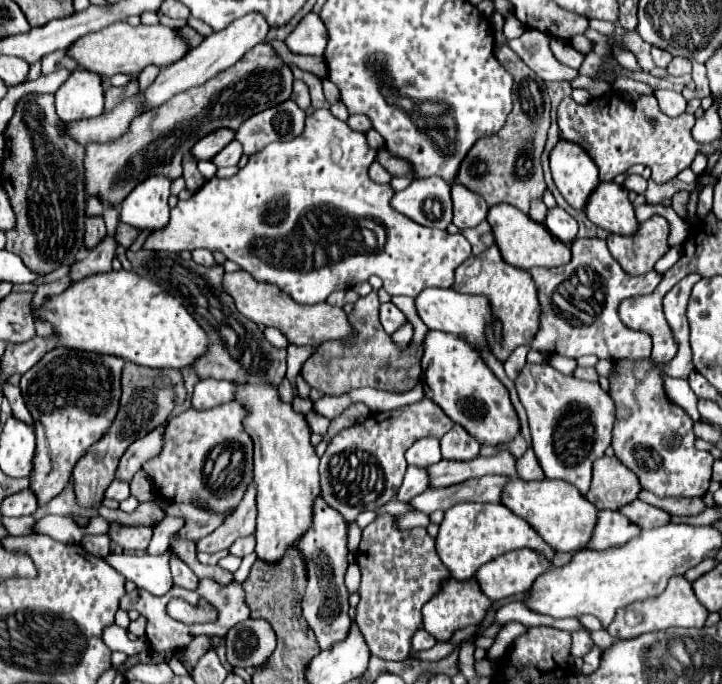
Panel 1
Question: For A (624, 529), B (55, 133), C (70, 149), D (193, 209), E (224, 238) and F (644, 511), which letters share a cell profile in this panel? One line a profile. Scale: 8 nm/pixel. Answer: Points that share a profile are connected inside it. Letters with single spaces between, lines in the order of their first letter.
A
B C
D E
F

